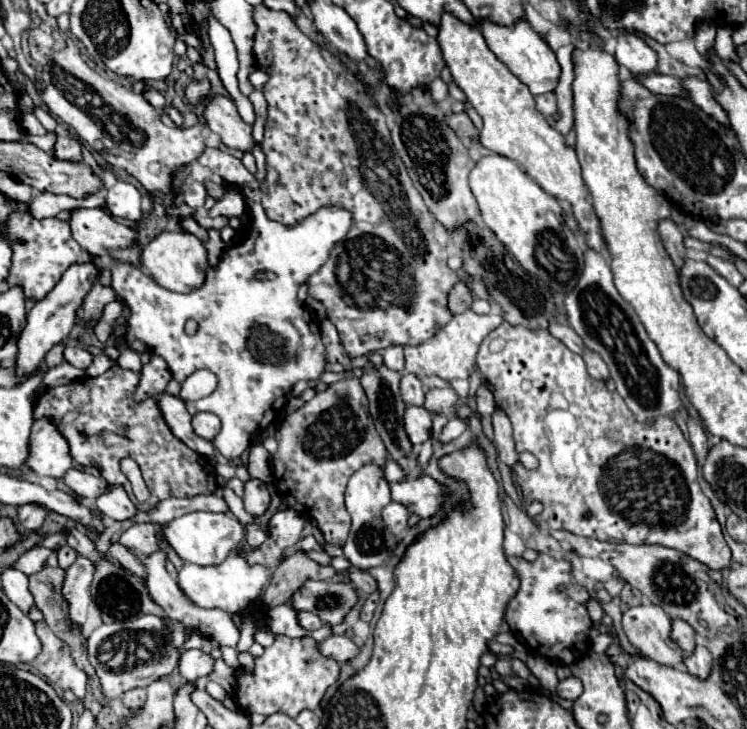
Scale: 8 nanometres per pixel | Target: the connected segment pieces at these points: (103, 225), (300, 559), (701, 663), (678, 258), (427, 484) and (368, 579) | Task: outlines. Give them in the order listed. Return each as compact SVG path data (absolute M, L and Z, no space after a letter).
M77 209L69 221L73 239L93 257L115 257L139 267L139 247L133 247L137 233L115 221L105 209Z
M297 549L293 555L289 555L271 577L269 587L261 595L261 603L265 603L267 609L273 605L281 605L293 597L293 593L307 581L307 579L331 579L337 571L331 565L319 565L313 559L307 557L303 549Z
M697 645L697 649L695 649L691 655L687 655L685 667L687 667L687 671L689 671L693 677L705 681L705 679L711 675L713 657L711 657L711 653L709 653L703 645Z
M665 219L659 223L659 235L661 235L661 241L669 253L669 257L673 259L675 267L681 269L683 263L685 263L685 245L683 245L683 231L679 229L679 225L671 219Z
M421 475L401 483L391 483L391 499L419 517L431 517L443 503L443 487L435 479Z
M351 567L351 569L349 569L349 579L351 579L351 583L353 583L357 589L361 589L361 591L365 591L365 593L373 593L373 591L377 589L377 581L375 581L367 571L361 571L361 569Z

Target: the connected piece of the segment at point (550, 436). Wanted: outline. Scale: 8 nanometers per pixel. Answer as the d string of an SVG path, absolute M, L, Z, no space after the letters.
M503 321L481 343L481 349L479 349L479 355L477 355L477 367L483 371L487 383L495 385L495 391L493 391L495 401L497 401L497 405L503 407L503 411L509 415L509 419L513 423L513 439L515 439L517 453L529 451L539 459L539 467L535 471L525 469L519 461L513 465L513 471L517 473L517 483L521 485L525 503L529 505L533 501L539 501L543 505L541 519L547 523L549 529L565 529L565 531L571 531L575 535L583 535L583 537L591 537L591 539L599 539L599 541L613 541L613 543L617 543L617 541L657 543L657 545L663 545L663 547L683 551L683 553L687 553L689 557L701 561L703 565L707 565L713 571L725 573L725 571L731 569L731 549L727 547L727 543L723 539L721 525L719 525L719 521L715 517L711 501L707 499L707 495L699 487L699 481L697 481L699 471L697 471L697 461L693 457L691 445L689 445L689 441L685 439L683 431L679 429L679 425L675 423L675 419L671 415L657 417L657 419L653 419L649 423L639 423L635 419L633 411L627 407L627 403L623 401L623 397L617 391L609 391L605 381L597 381L587 373L585 361L581 359L581 355L569 351L559 339L555 339L549 331L543 331L543 329L541 331L529 331L525 327L513 327L507 321Z

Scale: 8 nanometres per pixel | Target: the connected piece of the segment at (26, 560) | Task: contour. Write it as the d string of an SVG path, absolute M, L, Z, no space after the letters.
M35 547L35 549L27 551L23 557L19 557L19 561L15 563L15 567L17 567L19 571L23 571L25 575L39 573L39 571L45 567L45 563L47 563L47 559L49 559L51 553L53 553L53 549Z

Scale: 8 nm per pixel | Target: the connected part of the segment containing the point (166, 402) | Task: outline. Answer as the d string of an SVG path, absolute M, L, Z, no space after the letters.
M163 393L163 395L157 397L157 405L161 409L165 423L171 427L173 435L179 437L187 447L201 453L203 457L211 457L215 453L215 447L213 447L211 441L205 441L205 439L201 439L193 433L191 415L189 415L183 399L169 395L169 393Z

